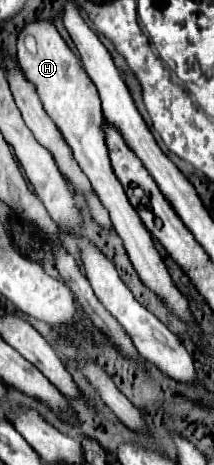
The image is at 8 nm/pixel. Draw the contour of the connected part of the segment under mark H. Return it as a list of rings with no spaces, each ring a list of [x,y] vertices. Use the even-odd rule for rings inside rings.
[[[36,21],[36,23],[28,23],[20,31],[20,35],[18,35],[18,65],[22,67],[26,79],[36,87],[36,93],[42,101],[42,107],[46,109],[46,115],[54,121],[54,125],[58,127],[58,131],[70,145],[74,159],[78,161],[78,165],[82,167],[82,171],[86,173],[90,183],[94,185],[94,191],[98,193],[102,205],[110,211],[114,229],[122,237],[126,253],[128,253],[134,269],[138,271],[140,279],[152,291],[158,293],[158,297],[164,301],[166,307],[170,307],[170,311],[174,315],[178,315],[180,319],[190,323],[192,315],[188,309],[188,301],[174,287],[174,283],[168,275],[168,269],[152,243],[152,235],[142,225],[136,209],[126,199],[126,193],[124,193],[120,181],[114,177],[110,157],[108,157],[106,139],[104,139],[104,117],[102,117],[102,109],[100,109],[100,101],[98,101],[98,91],[94,89],[94,83],[90,81],[88,73],[84,73],[84,65],[80,63],[80,59],[72,53],[72,49],[66,45],[66,41],[56,31],[54,23]]]

